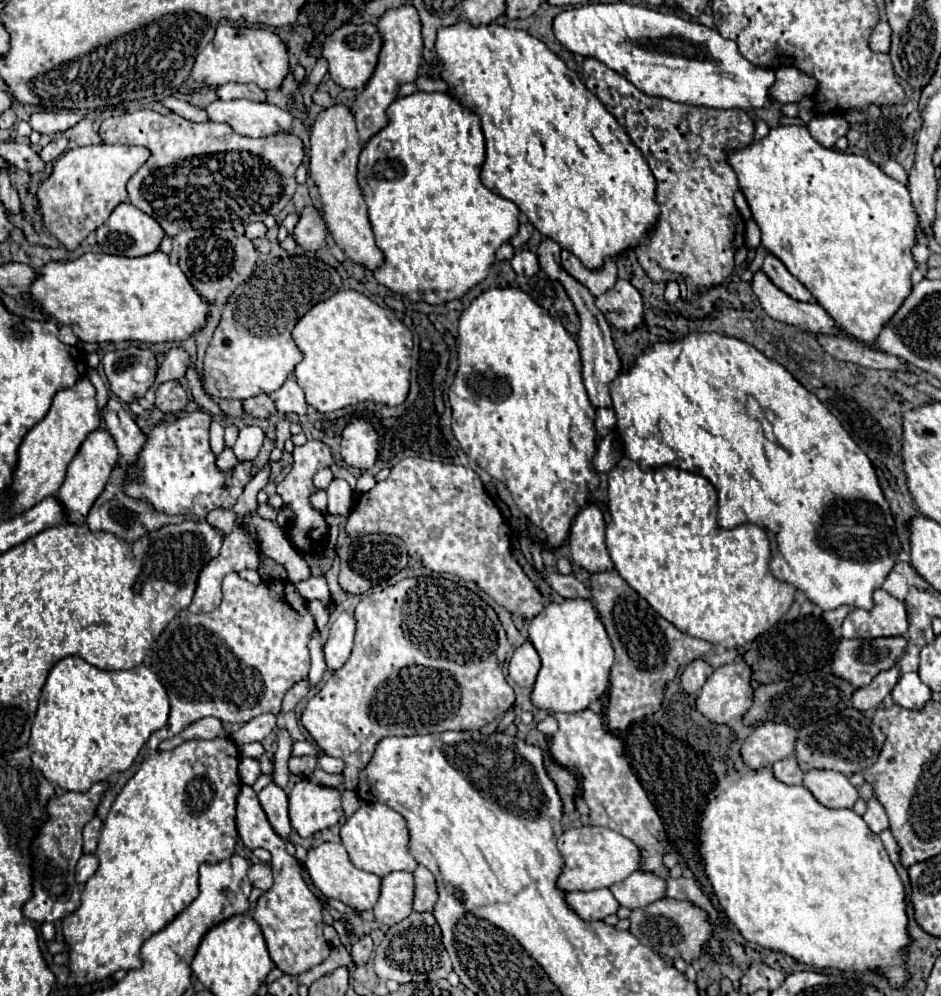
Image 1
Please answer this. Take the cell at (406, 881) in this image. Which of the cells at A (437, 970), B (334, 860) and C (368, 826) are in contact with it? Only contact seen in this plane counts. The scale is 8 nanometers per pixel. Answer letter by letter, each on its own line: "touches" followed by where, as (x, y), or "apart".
A: touches (400, 921)
B: touches (378, 895)
C: touches (396, 870)

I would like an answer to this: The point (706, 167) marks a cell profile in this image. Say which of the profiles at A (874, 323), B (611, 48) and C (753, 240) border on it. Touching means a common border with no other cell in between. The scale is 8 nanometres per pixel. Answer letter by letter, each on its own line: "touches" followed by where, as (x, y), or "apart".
A: touches (730, 163)
B: touches (661, 96)
C: touches (744, 234)

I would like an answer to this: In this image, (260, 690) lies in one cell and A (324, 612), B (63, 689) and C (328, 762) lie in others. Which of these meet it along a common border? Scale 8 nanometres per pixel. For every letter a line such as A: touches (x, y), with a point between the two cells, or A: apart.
A: touches (311, 613)
B: touches (167, 697)
C: apart

